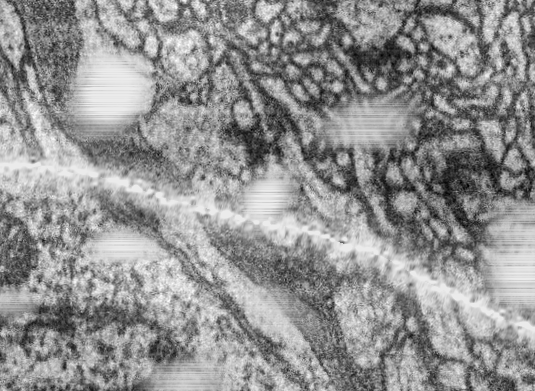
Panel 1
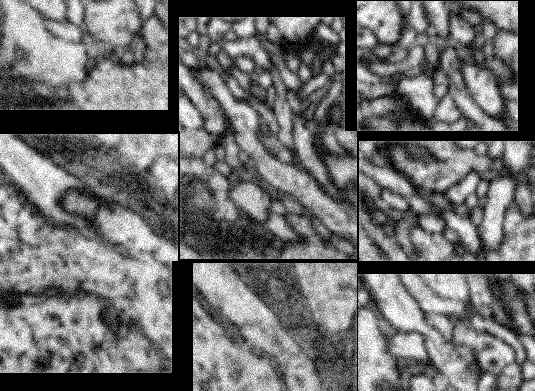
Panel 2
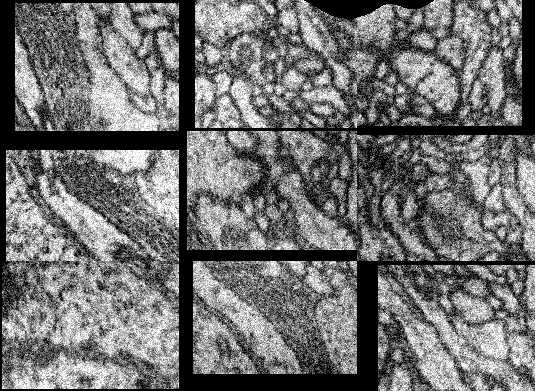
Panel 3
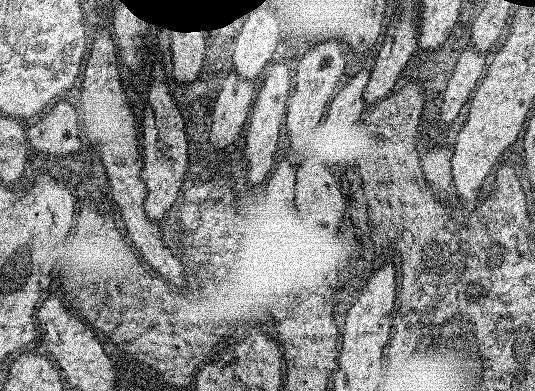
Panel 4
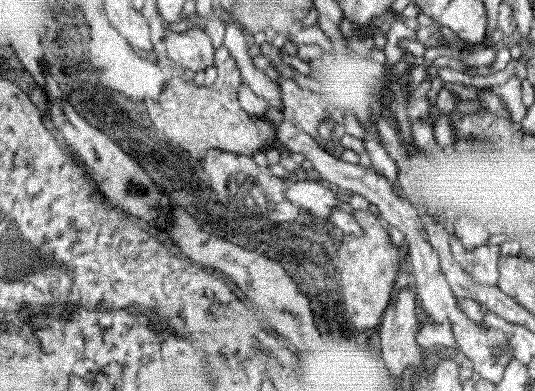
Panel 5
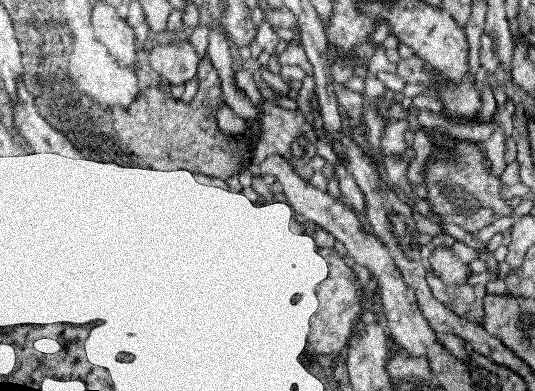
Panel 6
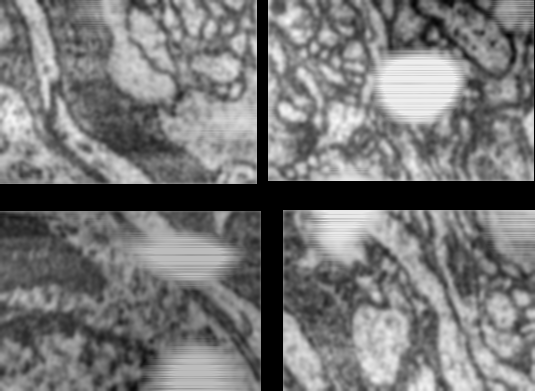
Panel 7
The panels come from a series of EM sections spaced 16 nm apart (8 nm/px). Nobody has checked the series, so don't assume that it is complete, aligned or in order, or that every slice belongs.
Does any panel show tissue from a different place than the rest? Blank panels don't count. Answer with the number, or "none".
4

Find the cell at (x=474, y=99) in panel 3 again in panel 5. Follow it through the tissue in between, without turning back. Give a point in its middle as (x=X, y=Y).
(x=507, y=24)

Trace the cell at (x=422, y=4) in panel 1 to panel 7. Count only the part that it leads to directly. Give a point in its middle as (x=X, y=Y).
(x=485, y=3)

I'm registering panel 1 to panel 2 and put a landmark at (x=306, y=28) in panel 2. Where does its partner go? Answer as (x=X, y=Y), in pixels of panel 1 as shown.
(x=383, y=38)

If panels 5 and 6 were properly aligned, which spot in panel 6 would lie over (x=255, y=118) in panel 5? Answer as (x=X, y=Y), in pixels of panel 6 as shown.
(x=231, y=139)

